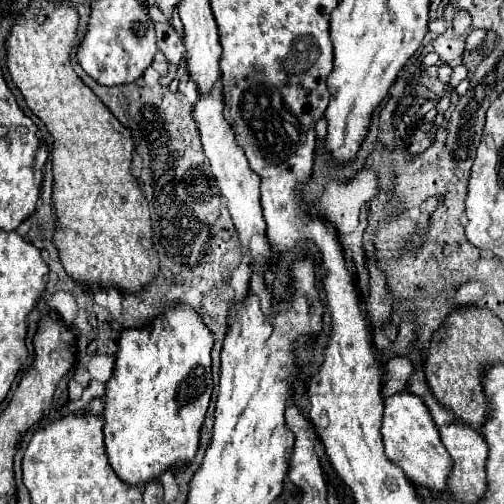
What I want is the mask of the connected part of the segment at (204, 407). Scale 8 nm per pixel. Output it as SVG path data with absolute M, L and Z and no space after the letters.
M184 303L174 305L146 329L122 331L114 373L106 383L102 415L114 473L126 485L140 489L162 473L192 463L212 395L210 351L214 345L208 327Z

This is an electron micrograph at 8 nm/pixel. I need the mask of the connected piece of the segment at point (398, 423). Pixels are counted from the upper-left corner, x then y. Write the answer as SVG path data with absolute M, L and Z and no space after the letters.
M396 393L388 397L384 407L382 437L384 437L386 457L394 465L398 465L412 483L422 485L440 497L446 495L446 483L452 473L454 461L448 455L446 447L442 445L436 423L422 399L418 399L412 393Z

